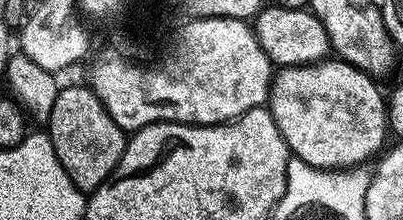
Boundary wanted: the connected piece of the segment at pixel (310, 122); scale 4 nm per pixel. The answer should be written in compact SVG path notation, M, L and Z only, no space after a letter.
M327 57L321 63L305 63L299 67L283 67L273 72L268 96L268 110L276 121L286 146L297 158L313 167L344 169L363 164L387 136L387 100L378 92L373 78L359 67L337 57Z

